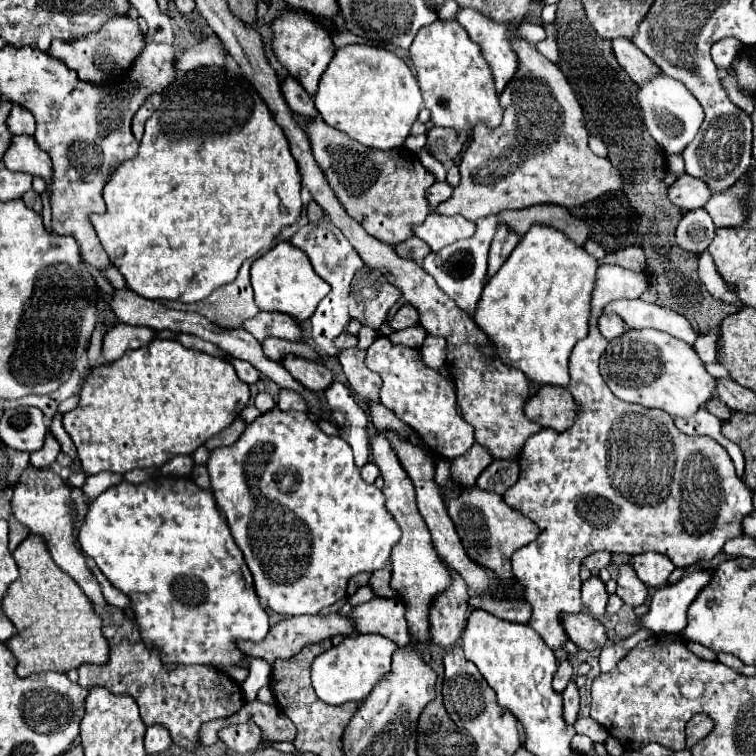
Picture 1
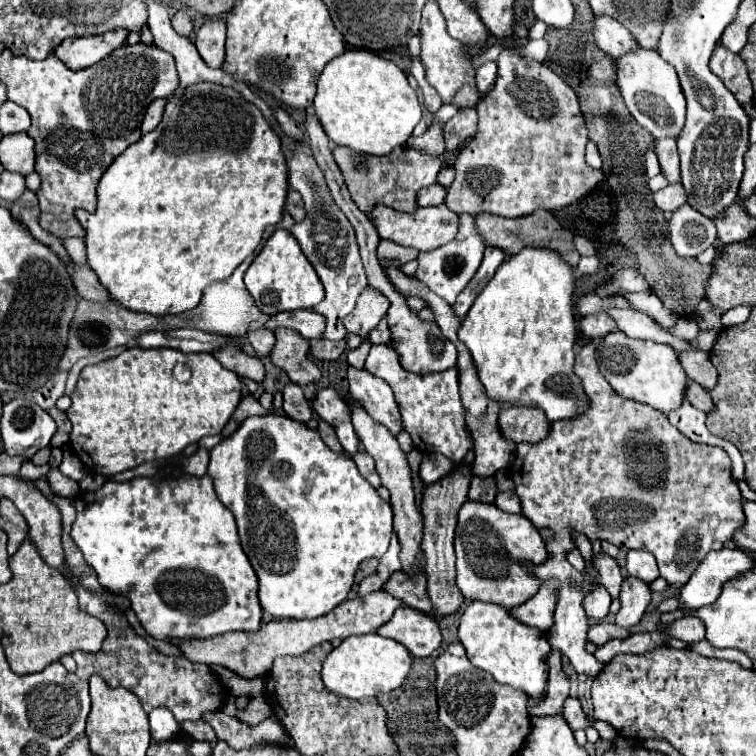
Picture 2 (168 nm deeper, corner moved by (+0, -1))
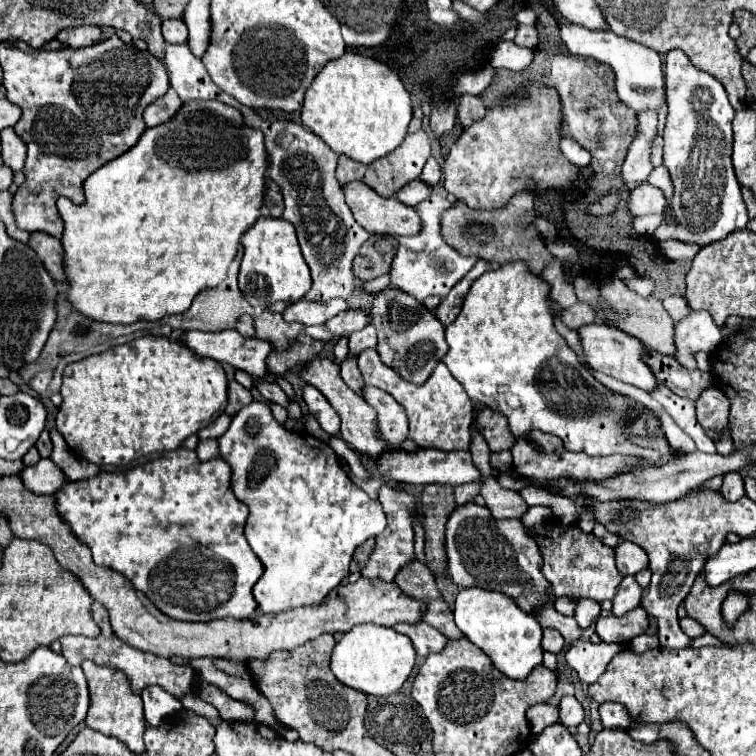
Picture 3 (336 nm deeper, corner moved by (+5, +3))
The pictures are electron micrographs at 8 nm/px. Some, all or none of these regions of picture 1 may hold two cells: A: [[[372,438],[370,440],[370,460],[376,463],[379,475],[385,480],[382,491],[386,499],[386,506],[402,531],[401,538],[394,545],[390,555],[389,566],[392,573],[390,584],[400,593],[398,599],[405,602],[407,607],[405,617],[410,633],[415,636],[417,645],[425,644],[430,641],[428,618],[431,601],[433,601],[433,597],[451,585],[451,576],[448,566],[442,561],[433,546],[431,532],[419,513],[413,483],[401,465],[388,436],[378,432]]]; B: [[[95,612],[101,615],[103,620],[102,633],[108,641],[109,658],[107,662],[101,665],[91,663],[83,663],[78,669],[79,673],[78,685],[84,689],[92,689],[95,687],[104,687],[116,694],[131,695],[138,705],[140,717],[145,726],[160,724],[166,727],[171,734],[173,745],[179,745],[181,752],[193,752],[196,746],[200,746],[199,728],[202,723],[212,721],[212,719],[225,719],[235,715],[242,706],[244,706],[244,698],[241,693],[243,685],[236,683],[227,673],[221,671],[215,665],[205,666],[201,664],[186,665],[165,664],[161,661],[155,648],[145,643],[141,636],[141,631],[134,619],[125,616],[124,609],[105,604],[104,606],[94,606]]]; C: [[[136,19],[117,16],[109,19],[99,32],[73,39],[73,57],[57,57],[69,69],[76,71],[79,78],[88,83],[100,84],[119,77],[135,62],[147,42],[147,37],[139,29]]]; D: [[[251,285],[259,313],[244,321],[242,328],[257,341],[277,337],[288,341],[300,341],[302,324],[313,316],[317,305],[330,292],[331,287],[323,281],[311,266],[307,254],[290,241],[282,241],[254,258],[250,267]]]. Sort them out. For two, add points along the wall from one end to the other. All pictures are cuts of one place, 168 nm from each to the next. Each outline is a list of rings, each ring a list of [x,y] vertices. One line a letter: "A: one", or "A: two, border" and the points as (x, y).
A: one
B: one
C: one
D: two, border (260, 310), (284, 312), (301, 324)

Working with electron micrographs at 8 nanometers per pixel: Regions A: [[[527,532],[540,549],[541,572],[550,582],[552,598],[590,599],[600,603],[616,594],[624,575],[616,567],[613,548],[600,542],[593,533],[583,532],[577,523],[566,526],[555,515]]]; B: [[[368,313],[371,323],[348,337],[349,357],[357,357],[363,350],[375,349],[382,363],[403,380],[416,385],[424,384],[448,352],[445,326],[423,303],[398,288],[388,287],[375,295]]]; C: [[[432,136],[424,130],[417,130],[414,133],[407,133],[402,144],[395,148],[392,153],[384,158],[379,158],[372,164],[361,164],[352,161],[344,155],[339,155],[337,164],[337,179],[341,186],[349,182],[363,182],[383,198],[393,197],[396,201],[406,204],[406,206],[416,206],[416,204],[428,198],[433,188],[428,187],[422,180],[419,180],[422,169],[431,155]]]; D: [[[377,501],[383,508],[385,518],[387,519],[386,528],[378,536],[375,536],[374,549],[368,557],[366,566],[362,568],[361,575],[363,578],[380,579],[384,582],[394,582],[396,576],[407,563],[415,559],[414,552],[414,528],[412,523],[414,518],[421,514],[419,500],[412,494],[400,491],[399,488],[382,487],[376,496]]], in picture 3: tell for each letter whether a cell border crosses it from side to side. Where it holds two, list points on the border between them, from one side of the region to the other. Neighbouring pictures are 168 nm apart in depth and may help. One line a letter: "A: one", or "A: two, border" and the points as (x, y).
A: one
B: two, border (371, 322), (376, 331), (375, 348)
C: two, border (418, 179), (408, 181), (393, 196)
D: one

